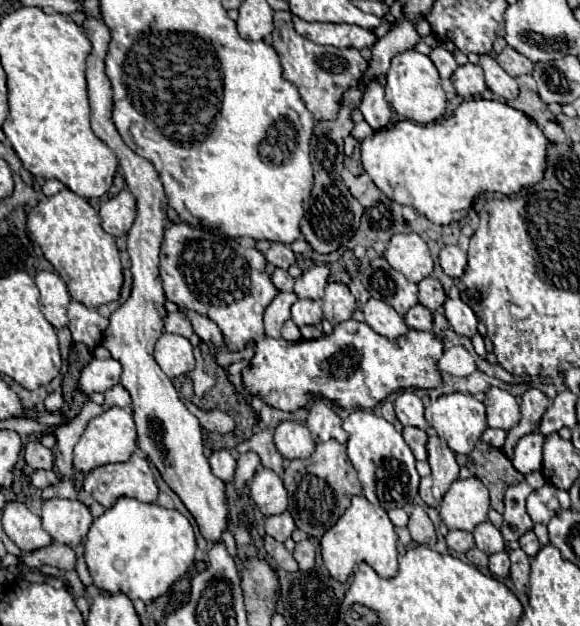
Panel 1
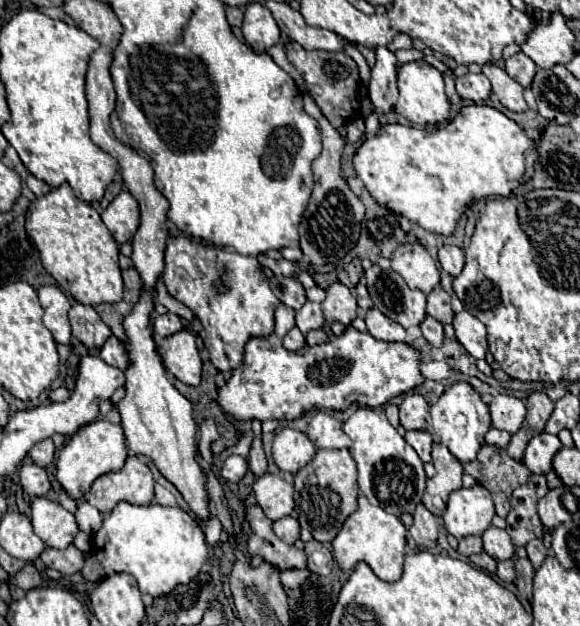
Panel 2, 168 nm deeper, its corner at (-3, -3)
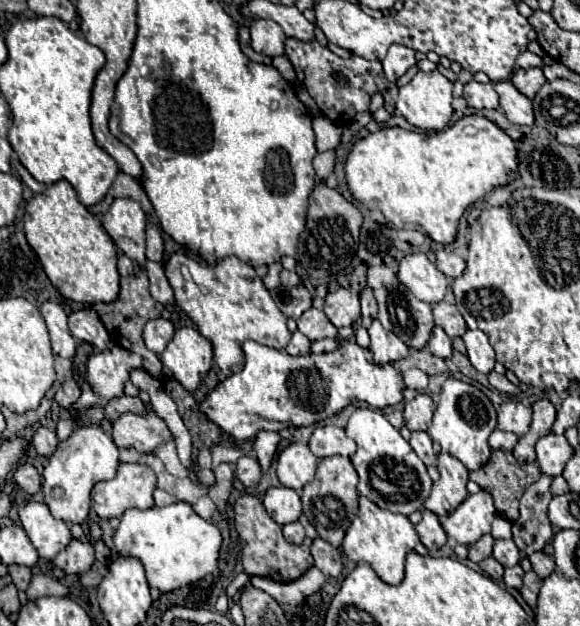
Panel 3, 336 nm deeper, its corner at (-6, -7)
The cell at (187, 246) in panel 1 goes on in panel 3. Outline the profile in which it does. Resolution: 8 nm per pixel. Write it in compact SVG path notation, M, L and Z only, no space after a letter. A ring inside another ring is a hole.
M174 253L166 261L166 277L174 289L176 305L198 325L198 331L212 343L214 363L222 373L232 375L244 367L242 343L252 339L260 345L282 351L290 341L290 331L286 327L286 317L276 307L270 291L264 287L262 279L256 275L254 267L236 259L224 257L214 265L188 257L186 253ZM180 265L190 269L192 281L186 281L180 273Z

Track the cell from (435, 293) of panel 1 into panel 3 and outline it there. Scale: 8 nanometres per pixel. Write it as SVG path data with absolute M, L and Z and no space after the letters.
M446 301L434 303L432 305L434 311L434 323L438 327L442 327L446 331L448 337L462 337L466 331L466 321L462 319L462 315L458 313L458 309Z

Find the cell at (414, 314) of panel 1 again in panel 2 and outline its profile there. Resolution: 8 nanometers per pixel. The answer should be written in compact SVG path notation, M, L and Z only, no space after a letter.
M427 315L425 321L421 323L421 331L423 331L423 337L429 341L429 345L433 345L433 347L441 347L443 345L443 339L445 339L443 325L437 319Z

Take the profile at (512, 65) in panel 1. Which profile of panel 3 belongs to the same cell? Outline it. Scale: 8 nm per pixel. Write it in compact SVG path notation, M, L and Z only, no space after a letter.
M530 67L530 69L516 69L512 73L512 79L514 87L524 93L528 99L532 99L536 95L536 91L542 87L542 83L546 81L544 73L540 67Z

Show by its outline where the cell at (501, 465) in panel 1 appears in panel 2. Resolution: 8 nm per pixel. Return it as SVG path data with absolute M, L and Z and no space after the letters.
M483 445L477 459L473 463L465 463L463 469L491 491L499 517L509 513L509 501L515 487L521 487L531 477L531 471L521 461L511 459L505 449L491 445Z

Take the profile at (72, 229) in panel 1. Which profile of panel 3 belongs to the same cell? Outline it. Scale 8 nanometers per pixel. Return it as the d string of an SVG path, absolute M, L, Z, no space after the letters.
M58 181L34 195L26 205L24 231L48 279L66 299L84 305L114 303L118 299L120 275L116 269L116 247L100 219L78 201L78 195L68 181Z

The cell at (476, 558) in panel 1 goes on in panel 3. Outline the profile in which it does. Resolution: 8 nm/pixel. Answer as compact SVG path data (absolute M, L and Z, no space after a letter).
M486 557L482 563L480 563L482 571L486 571L494 581L500 581L502 579L502 573L504 573L504 567L494 559L494 557Z

